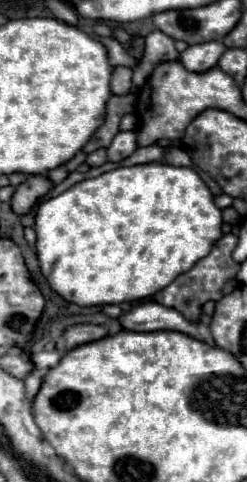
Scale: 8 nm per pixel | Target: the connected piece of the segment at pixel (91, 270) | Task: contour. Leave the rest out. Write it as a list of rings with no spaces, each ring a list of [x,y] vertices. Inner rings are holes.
[[[146,163],[146,165],[132,165],[132,167],[116,167],[94,179],[84,179],[84,181],[72,185],[70,189],[66,189],[64,193],[40,203],[40,207],[36,211],[34,229],[38,235],[36,253],[38,253],[38,261],[40,261],[40,271],[48,279],[50,287],[70,303],[76,303],[80,307],[92,307],[92,305],[106,305],[106,303],[138,301],[138,299],[154,295],[156,291],[164,289],[166,285],[170,285],[170,281],[174,281],[174,277],[178,277],[180,273],[190,269],[198,259],[206,257],[206,253],[210,253],[212,245],[222,237],[222,213],[214,205],[214,197],[212,197],[210,189],[206,187],[206,183],[200,179],[200,175],[194,169],[174,167],[174,165],[166,165],[166,163]]]

